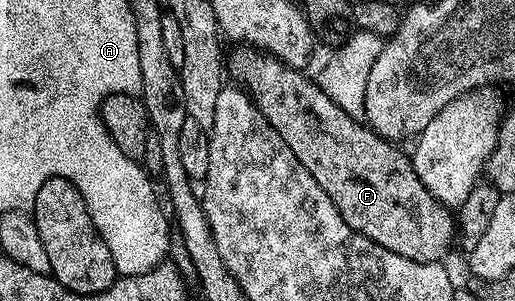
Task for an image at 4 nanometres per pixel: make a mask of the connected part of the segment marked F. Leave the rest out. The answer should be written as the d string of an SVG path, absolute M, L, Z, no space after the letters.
M248 45L234 46L234 51L227 55L227 71L247 88L253 103L263 113L265 120L272 125L287 141L291 153L299 163L323 185L323 193L335 201L335 209L363 237L383 245L383 249L391 249L391 253L399 253L408 259L414 259L420 263L436 263L444 260L449 246L454 245L458 238L458 220L454 212L440 203L419 181L419 177L413 168L413 160L397 148L396 142L384 139L378 135L372 127L366 125L361 119L353 119L327 93L320 82L311 80L305 76L304 70L289 67L276 59L274 55L266 55Z

